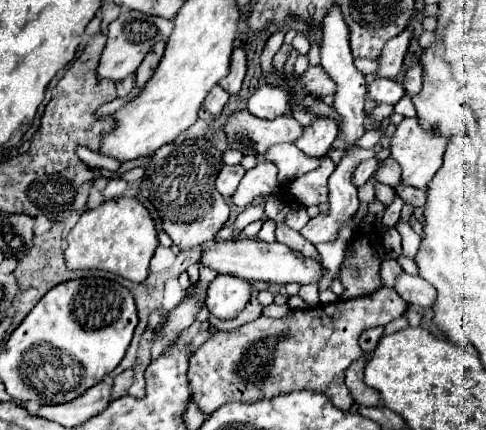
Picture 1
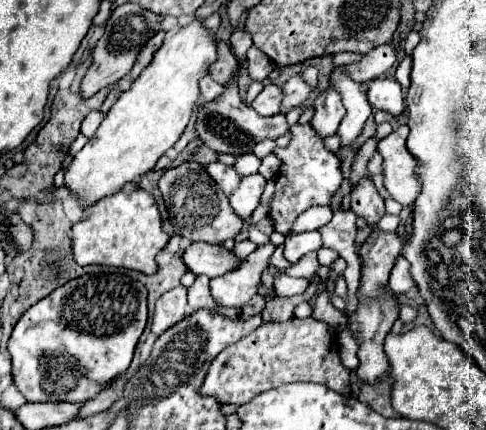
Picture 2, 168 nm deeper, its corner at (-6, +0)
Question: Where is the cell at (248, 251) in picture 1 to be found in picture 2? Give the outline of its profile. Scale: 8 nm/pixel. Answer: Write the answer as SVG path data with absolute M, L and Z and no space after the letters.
M192 242L184 250L182 260L190 272L194 272L196 276L206 274L208 278L222 276L240 266L240 260L230 250L206 242Z

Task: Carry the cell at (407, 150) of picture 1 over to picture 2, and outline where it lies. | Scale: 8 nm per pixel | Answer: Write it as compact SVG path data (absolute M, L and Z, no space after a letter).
M400 122L390 136L378 142L378 152L382 152L384 188L402 206L414 204L420 192L420 184L414 176L416 162L406 148L406 138L408 138L408 126Z

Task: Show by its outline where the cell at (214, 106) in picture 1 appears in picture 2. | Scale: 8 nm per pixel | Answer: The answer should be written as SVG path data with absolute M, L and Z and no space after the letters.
M208 74L202 78L202 82L200 82L200 96L202 96L202 100L204 102L210 102L210 100L214 100L216 96L220 96L222 94L222 84L218 84L218 82L214 82Z

